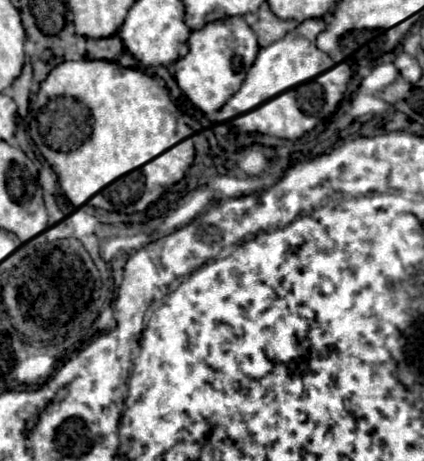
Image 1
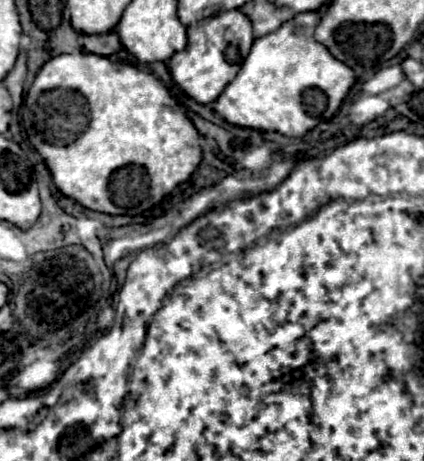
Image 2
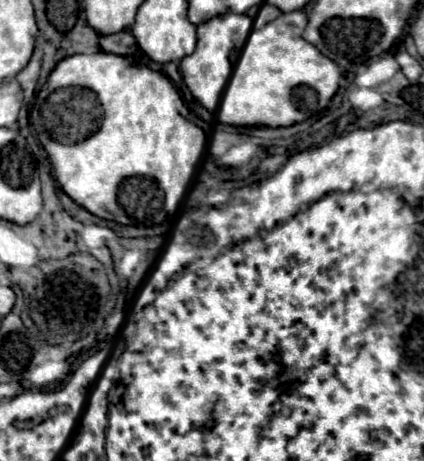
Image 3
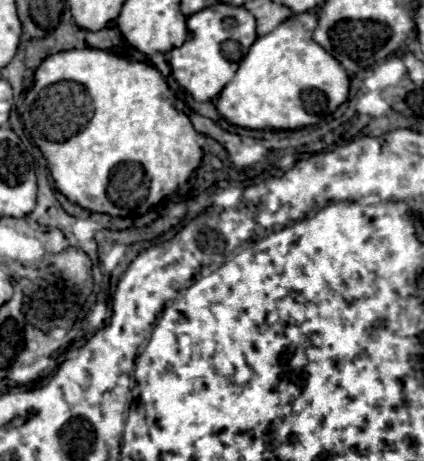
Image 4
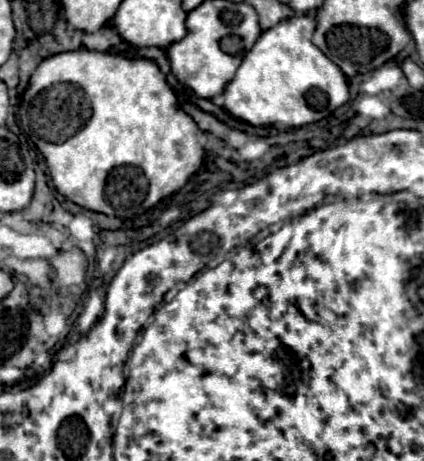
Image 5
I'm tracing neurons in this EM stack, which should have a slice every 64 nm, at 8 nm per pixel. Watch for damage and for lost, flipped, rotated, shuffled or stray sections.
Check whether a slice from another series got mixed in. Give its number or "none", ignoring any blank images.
none

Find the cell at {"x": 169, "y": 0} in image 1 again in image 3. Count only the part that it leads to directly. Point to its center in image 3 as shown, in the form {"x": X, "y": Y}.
{"x": 163, "y": 29}

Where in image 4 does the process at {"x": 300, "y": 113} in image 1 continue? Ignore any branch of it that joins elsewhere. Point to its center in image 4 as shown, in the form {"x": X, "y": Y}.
{"x": 287, "y": 83}

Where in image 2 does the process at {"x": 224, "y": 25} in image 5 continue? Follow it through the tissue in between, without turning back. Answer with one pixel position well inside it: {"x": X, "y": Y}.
{"x": 201, "y": 70}

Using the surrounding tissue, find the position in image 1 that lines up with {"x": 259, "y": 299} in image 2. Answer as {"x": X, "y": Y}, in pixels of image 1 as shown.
{"x": 258, "y": 288}

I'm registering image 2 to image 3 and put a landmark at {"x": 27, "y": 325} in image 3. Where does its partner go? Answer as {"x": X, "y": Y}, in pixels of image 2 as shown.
{"x": 21, "y": 319}

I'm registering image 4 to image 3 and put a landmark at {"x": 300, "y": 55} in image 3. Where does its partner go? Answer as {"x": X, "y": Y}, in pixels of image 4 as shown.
{"x": 311, "y": 58}

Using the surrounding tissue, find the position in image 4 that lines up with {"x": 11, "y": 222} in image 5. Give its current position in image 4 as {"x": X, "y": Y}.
{"x": 12, "y": 224}

